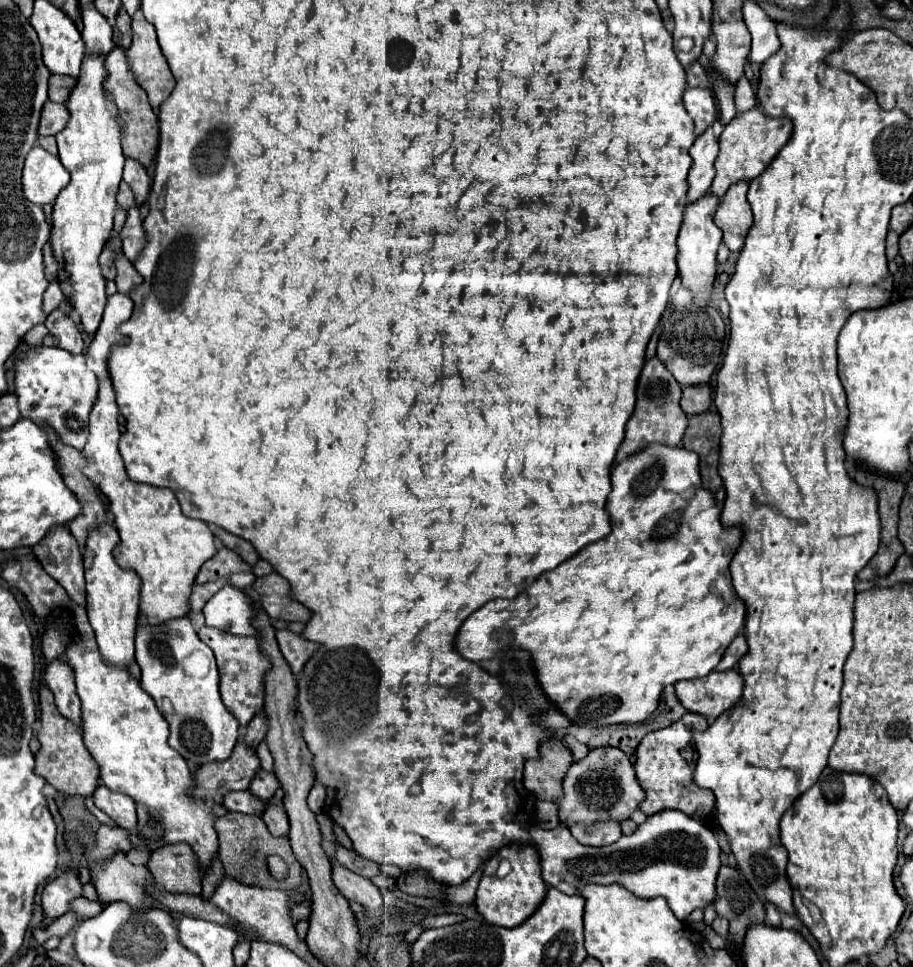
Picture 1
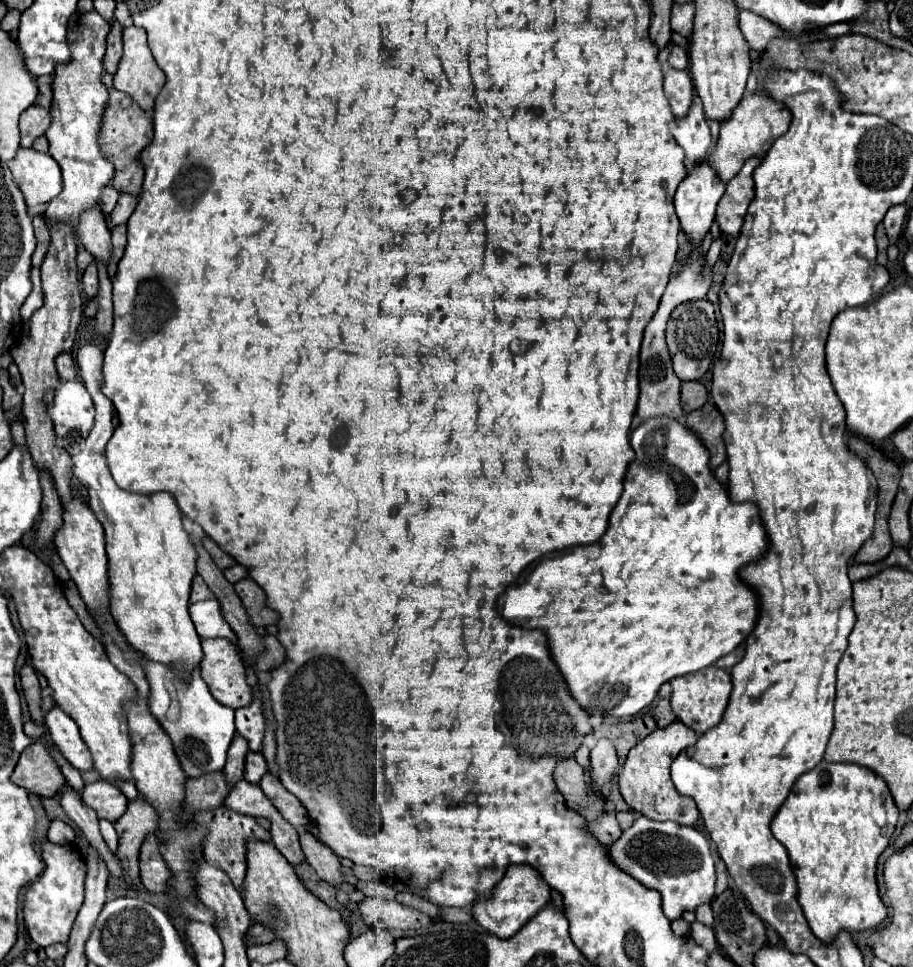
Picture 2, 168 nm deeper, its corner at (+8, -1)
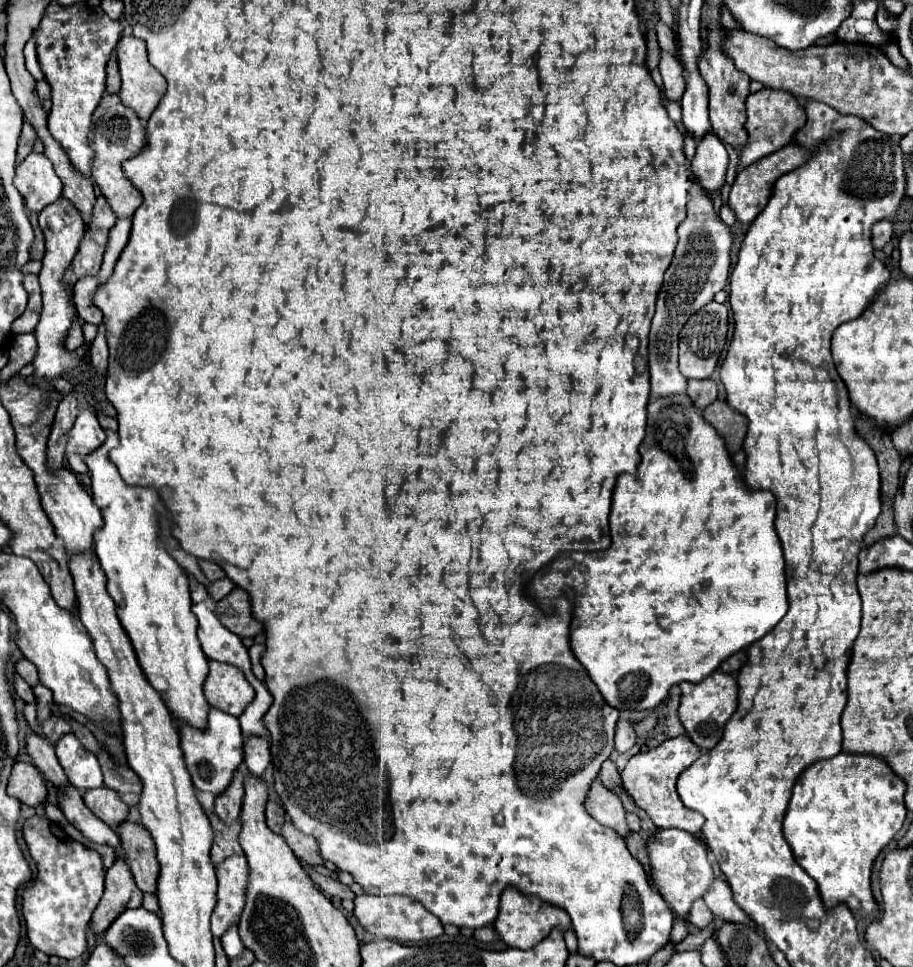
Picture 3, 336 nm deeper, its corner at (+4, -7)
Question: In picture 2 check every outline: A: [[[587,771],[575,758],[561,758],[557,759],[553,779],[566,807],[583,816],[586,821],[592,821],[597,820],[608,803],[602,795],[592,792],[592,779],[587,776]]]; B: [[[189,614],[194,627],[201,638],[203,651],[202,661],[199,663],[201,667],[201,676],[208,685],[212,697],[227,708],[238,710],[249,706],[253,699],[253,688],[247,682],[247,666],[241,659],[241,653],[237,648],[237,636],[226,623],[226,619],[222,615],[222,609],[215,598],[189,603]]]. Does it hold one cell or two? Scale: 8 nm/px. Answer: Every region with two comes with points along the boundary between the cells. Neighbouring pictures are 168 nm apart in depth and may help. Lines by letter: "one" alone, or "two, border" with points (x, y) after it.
A: one
B: two, border (201, 638), (223, 636), (235, 644)

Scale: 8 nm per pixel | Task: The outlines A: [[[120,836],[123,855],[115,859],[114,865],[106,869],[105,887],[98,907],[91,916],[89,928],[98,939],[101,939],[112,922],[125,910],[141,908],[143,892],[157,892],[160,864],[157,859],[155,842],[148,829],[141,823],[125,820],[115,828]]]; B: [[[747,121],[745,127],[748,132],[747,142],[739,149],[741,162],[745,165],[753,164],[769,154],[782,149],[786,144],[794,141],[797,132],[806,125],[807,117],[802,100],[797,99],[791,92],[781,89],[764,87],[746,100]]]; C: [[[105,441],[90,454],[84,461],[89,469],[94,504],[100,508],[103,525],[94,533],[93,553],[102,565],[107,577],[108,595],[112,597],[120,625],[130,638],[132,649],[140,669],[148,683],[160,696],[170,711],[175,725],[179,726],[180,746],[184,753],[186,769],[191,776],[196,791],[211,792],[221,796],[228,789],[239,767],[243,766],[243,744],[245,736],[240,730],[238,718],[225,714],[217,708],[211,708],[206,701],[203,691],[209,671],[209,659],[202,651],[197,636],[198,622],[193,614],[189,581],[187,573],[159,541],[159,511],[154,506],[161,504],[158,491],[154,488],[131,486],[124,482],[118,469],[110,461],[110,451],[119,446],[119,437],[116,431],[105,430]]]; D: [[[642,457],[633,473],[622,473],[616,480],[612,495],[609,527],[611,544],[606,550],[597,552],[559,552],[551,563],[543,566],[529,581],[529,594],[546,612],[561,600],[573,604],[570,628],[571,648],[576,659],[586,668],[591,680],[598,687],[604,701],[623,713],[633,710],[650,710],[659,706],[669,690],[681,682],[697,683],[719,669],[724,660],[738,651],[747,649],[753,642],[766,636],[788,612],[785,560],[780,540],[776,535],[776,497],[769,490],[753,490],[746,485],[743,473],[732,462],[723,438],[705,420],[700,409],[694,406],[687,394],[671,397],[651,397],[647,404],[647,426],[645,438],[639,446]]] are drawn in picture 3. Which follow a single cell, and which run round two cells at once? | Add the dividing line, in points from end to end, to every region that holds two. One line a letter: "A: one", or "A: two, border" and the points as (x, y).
A: two, border (123, 856), (133, 881), (143, 891)
B: one
C: two, border (211, 708), (208, 711), (207, 724), (204, 728), (194, 728), (187, 724), (179, 726)
D: one

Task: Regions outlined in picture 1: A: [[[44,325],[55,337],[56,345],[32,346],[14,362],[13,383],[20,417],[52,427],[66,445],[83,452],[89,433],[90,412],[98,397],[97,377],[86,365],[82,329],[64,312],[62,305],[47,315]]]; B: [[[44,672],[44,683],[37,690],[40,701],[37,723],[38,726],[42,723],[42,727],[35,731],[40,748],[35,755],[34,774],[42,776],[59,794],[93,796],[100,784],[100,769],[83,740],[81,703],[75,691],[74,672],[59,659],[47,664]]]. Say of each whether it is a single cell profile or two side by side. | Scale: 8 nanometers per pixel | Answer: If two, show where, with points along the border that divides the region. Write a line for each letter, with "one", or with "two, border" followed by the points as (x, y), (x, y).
A: two, border (55, 346), (68, 350), (72, 354), (83, 353)
B: two, border (44, 683), (52, 693), (53, 703), (57, 710), (64, 717), (80, 726)

